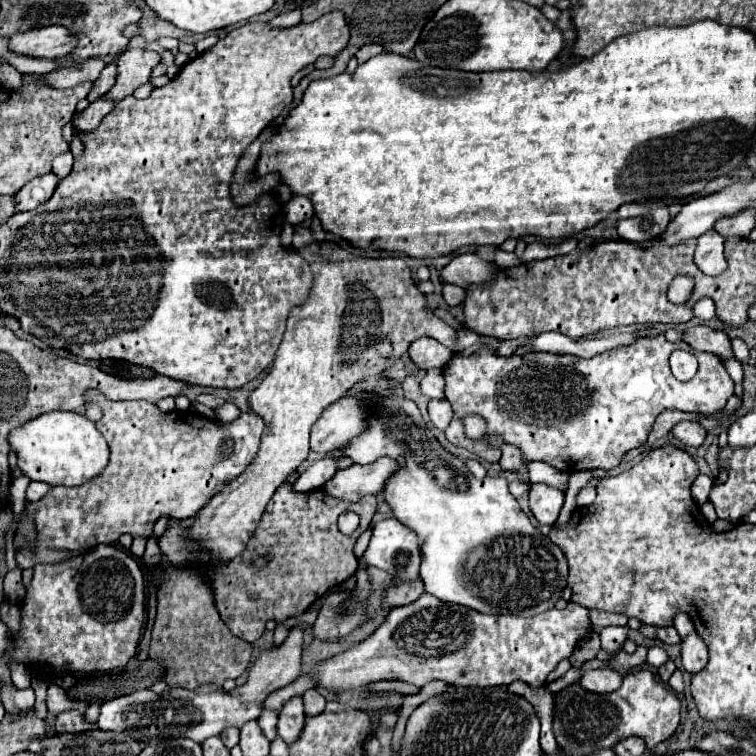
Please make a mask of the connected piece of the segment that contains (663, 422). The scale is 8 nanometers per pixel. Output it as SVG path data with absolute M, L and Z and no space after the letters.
M667 409L667 411L663 411L657 419L655 419L655 423L653 423L653 429L651 429L651 433L649 433L649 439L647 439L647 445L651 445L653 441L657 441L657 439L661 439L661 437L665 437L669 431L671 431L671 427L673 425L677 425L679 421L691 421L691 419L699 419L699 415L695 415L695 413L683 413L683 411L671 411L671 409Z

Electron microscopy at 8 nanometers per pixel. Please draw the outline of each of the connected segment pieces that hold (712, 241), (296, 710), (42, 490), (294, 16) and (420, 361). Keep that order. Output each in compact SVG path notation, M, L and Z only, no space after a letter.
M705 233L701 239L697 239L697 251L695 251L695 265L705 275L719 275L727 269L727 261L723 257L723 243L725 237L719 233Z
M299 695L291 697L281 713L279 713L279 723L277 723L277 731L279 731L279 737L287 743L287 745L293 745L299 737L301 737L301 731L305 727L305 713L303 713L303 701Z
M31 481L29 487L27 487L27 501L39 501L47 491L49 491L49 485L47 483Z
M299 9L285 13L285 15L279 15L271 21L273 27L291 27L291 25L297 25L297 23L301 23L301 11Z
M429 337L413 341L407 353L409 353L411 361L417 367L421 367L423 371L427 371L427 369L441 369L451 359L449 347L441 345L435 339L429 339Z

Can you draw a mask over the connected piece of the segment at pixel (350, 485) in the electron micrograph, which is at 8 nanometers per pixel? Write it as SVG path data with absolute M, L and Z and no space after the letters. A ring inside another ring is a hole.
M381 457L371 465L351 465L339 469L333 479L325 483L325 493L341 501L359 501L365 495L381 493L389 475L397 471L397 463L389 457Z

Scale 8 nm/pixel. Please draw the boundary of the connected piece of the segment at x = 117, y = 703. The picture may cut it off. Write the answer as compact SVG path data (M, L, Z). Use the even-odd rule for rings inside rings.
M299 627L289 631L285 643L277 649L267 649L255 661L249 671L249 679L243 687L235 687L233 691L225 691L217 685L199 685L199 689L169 689L161 695L153 693L151 689L135 691L125 697L117 697L105 701L101 705L99 715L99 729L125 733L143 743L157 743L165 739L187 737L195 743L203 743L207 737L219 735L227 727L243 727L247 721L257 721L263 711L263 701L269 693L289 685L301 673L301 649L303 649L303 631Z

